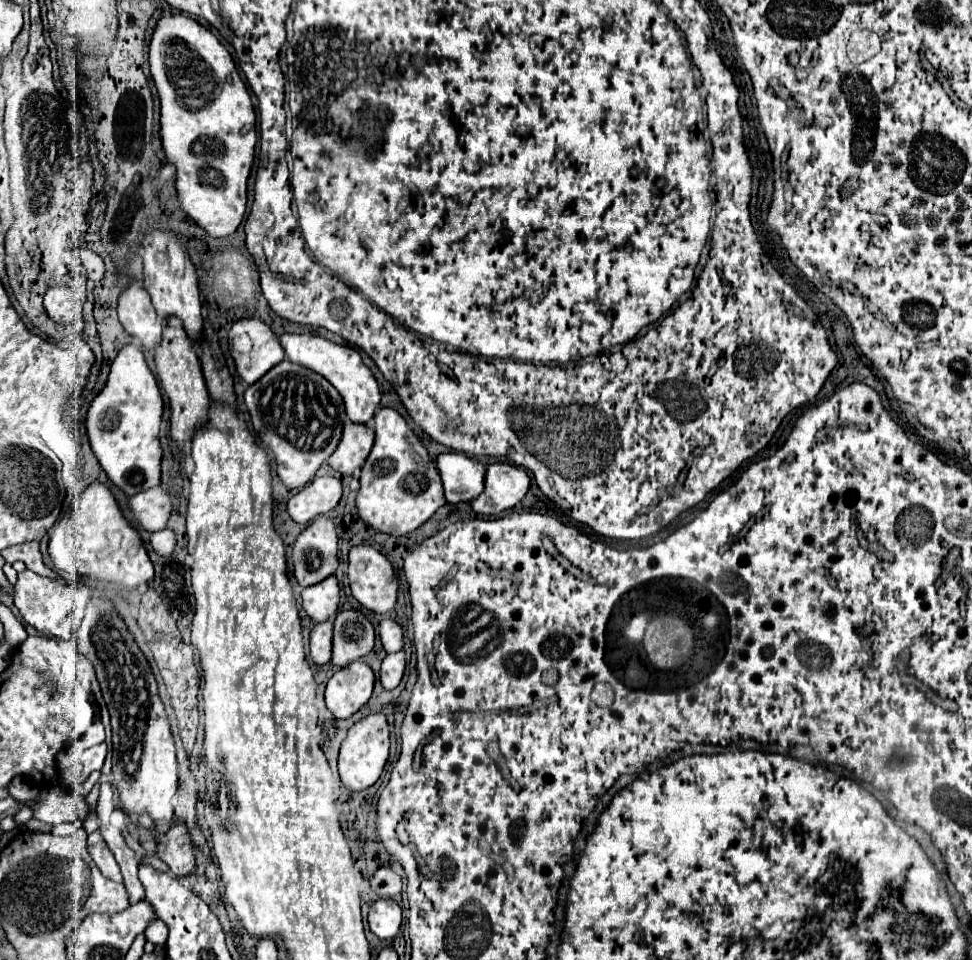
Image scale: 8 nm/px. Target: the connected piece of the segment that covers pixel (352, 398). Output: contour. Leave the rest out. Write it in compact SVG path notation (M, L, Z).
M287 333L287 335L281 335L279 339L285 349L285 357L289 361L323 375L341 393L349 421L361 423L361 425L371 423L371 419L379 407L379 401L381 401L381 391L379 391L379 385L377 385L373 373L363 365L361 355L355 349L337 345L337 343L317 337L317 335L289 335Z

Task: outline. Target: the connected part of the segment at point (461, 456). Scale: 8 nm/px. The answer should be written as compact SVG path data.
M449 451L437 457L447 503L473 501L485 487L485 465L465 453Z

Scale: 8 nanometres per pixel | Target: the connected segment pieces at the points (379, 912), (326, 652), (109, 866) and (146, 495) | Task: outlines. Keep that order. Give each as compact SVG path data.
M377 899L369 905L367 921L379 939L393 939L401 927L401 907L393 899Z
M333 621L317 623L313 627L309 653L315 665L327 665L331 661L331 637L333 637Z
M99 831L91 833L89 839L87 839L87 849L95 861L95 865L99 867L99 871L103 873L103 877L115 881L115 883L123 883L123 877L121 877L121 871L117 867L117 861L113 857L113 853L109 851L105 839L101 837Z
M153 487L133 495L129 499L129 505L139 525L151 533L165 529L169 515L173 511L171 497L163 487Z

